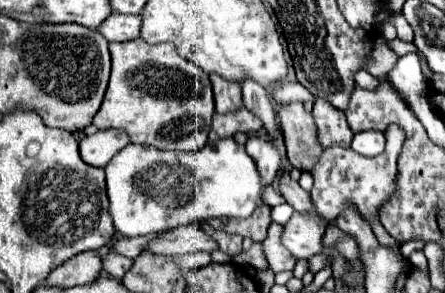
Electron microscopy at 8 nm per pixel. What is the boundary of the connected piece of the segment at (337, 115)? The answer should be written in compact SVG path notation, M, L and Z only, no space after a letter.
M318 98L314 102L314 122L318 126L318 140L324 148L342 146L348 148L354 132L346 122L346 114L334 108L328 100Z

